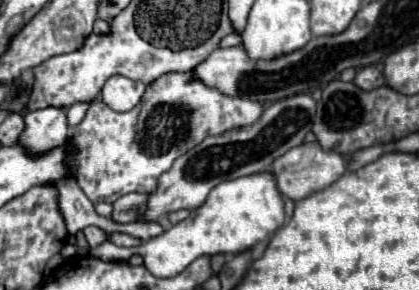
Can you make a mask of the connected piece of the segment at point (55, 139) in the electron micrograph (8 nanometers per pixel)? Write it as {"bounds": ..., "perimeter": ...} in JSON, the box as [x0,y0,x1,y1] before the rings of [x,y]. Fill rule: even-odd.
{"bounds":[20,108,68,154],"perimeter":[[[42,108],[32,110],[24,116],[26,128],[20,136],[20,144],[30,154],[42,154],[54,146],[60,146],[68,138],[68,120],[64,108]]]}

